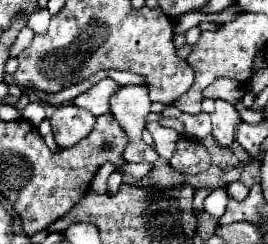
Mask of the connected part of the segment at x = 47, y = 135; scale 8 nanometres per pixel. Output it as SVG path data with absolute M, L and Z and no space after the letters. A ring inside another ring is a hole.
M43 119L41 125L37 125L37 131L39 131L39 135L45 139L45 143L47 143L51 149L57 147L55 141L53 141L53 131L51 131L51 125L49 125L49 119Z

